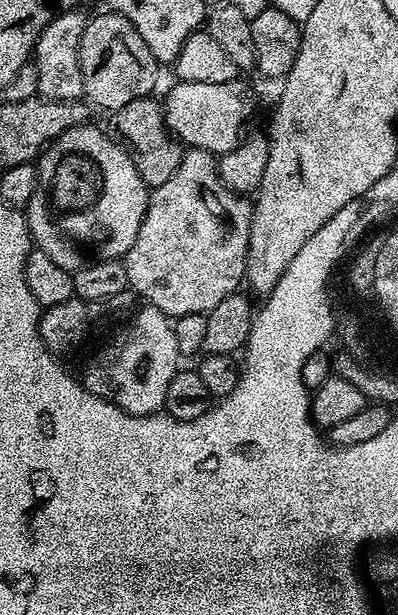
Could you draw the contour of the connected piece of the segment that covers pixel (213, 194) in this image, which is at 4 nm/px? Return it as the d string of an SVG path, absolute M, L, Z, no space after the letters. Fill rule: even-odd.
M187 148L173 178L150 189L145 218L141 222L141 230L137 230L137 242L133 242L125 257L130 291L135 291L143 302L172 318L185 314L206 314L221 306L225 298L240 291L247 274L252 207L252 201L246 195L225 186L212 153L200 148Z

